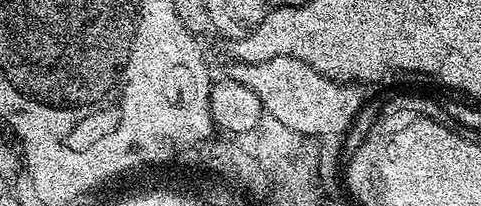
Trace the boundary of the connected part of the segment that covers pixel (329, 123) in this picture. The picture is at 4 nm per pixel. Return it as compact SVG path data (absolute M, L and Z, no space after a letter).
M294 57L267 59L263 63L234 60L232 64L227 69L227 76L235 79L235 83L243 83L243 87L255 91L262 110L268 116L270 113L273 116L270 118L276 124L291 127L291 131L299 131L308 137L340 138L348 133L349 124L363 104L360 84L327 79Z

